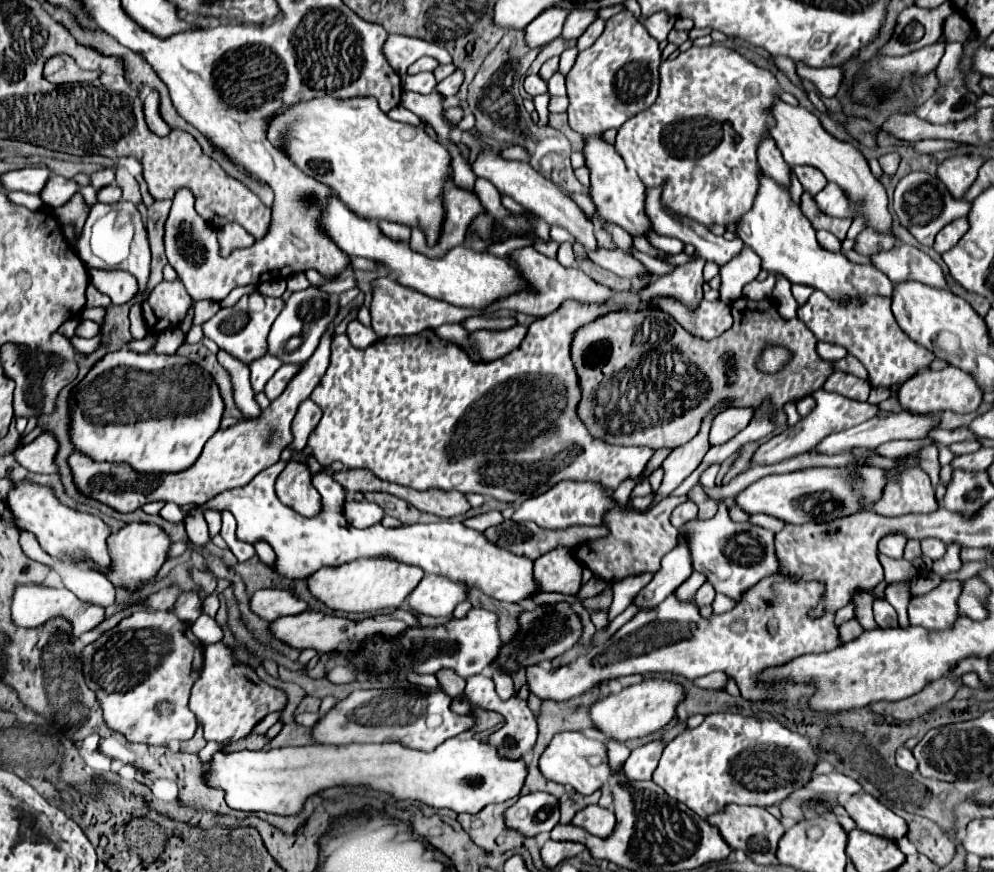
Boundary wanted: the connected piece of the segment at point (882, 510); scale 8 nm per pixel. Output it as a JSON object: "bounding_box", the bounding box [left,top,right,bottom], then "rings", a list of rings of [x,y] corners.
{"bounding_box":[870,469,940,517],"rings":[[[890,469],[890,473],[898,473],[900,477],[894,477],[894,481],[886,485],[882,501],[878,501],[870,511],[894,517],[906,513],[932,513],[940,509],[926,473],[920,469]]]}

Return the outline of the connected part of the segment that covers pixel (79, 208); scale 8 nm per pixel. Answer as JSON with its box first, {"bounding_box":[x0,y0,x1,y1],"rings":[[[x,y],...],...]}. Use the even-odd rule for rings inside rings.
{"bounding_box":[54,193,90,235],"rings":[[[78,193],[78,197],[70,201],[70,205],[62,205],[62,209],[54,209],[54,213],[62,225],[74,225],[74,233],[78,235],[84,229],[86,217],[90,213],[90,205],[86,205],[84,197]]]}

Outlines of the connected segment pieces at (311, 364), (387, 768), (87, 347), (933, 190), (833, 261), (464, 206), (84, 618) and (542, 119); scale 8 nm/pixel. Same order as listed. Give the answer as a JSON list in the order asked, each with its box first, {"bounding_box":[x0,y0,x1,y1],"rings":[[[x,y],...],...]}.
[{"bounding_box":[68,333,332,513],"rings":[[[326,333],[314,357],[310,357],[310,361],[304,363],[302,373],[298,373],[298,377],[290,381],[286,393],[282,393],[278,401],[272,401],[270,407],[260,413],[260,417],[232,425],[228,429],[220,429],[206,443],[202,455],[190,469],[182,473],[138,473],[126,463],[98,463],[88,455],[76,451],[74,455],[70,455],[68,463],[74,473],[74,481],[78,489],[84,495],[94,497],[114,507],[120,513],[130,513],[142,507],[144,503],[152,503],[152,501],[172,501],[176,505],[204,505],[226,489],[248,485],[260,471],[278,463],[282,449],[290,445],[292,441],[290,423],[296,415],[298,405],[310,397],[314,387],[320,383],[320,379],[326,373],[330,361],[330,343],[332,343],[332,333]]]},{"bounding_box":[206,737,528,815],"rings":[[[454,737],[434,751],[416,751],[400,743],[378,745],[308,745],[270,751],[216,753],[206,783],[226,791],[226,803],[236,811],[266,811],[294,815],[302,811],[306,797],[334,785],[370,785],[398,799],[416,799],[432,807],[476,815],[490,803],[518,797],[528,775],[524,759],[502,757],[490,743],[474,737]]]},{"bounding_box":[70,335,102,355],"rings":[[[96,335],[96,337],[92,337],[92,339],[82,339],[82,337],[72,337],[70,341],[72,341],[72,345],[74,345],[74,349],[78,351],[78,353],[84,353],[84,355],[88,355],[88,353],[94,353],[96,349],[98,349],[98,339],[102,339],[100,335]]]},{"bounding_box":[894,171,970,245],"rings":[[[912,171],[904,179],[900,179],[900,183],[896,185],[894,211],[896,211],[898,219],[900,219],[900,223],[922,245],[934,245],[934,237],[942,227],[946,227],[948,223],[952,223],[952,221],[956,221],[960,217],[968,217],[970,203],[966,203],[962,199],[954,199],[950,195],[950,191],[946,189],[946,185],[942,185],[942,181],[938,181],[938,177],[932,177],[932,175],[924,173],[924,171]]]},{"bounding_box":[736,175,892,299],"rings":[[[758,175],[760,187],[754,197],[752,209],[742,215],[736,223],[736,235],[744,241],[746,247],[754,249],[762,259],[762,269],[768,273],[784,275],[792,283],[812,285],[814,289],[824,291],[834,297],[836,291],[844,295],[844,299],[864,299],[868,295],[892,295],[892,281],[872,265],[856,265],[848,261],[842,253],[824,251],[816,237],[814,227],[802,215],[800,205],[792,201],[788,187],[782,187],[772,177]]]},{"bounding_box":[410,187,486,257],"rings":[[[446,187],[442,193],[442,205],[444,205],[444,221],[442,221],[442,231],[440,237],[434,245],[428,245],[426,235],[420,227],[412,229],[410,245],[418,249],[420,253],[428,257],[442,257],[452,247],[458,245],[458,239],[466,235],[470,223],[474,217],[480,213],[486,213],[482,207],[478,195],[474,191],[458,189],[458,187]]]},{"bounding_box":[12,585,106,637],"rings":[[[22,585],[16,589],[14,601],[12,601],[12,619],[16,625],[34,627],[34,625],[42,625],[42,621],[56,617],[56,615],[66,617],[74,625],[74,637],[78,637],[86,631],[92,631],[94,627],[98,627],[106,619],[104,607],[80,601],[68,589],[50,589],[50,587],[42,587],[42,585]]]},{"bounding_box":[533,92,550,126],"rings":[[[548,92],[544,93],[542,95],[538,95],[536,97],[534,97],[534,99],[533,99],[535,110],[538,113],[538,116],[539,116],[539,121],[538,121],[539,126],[544,126],[548,122],[549,100],[550,100],[550,95],[549,95]]]}]

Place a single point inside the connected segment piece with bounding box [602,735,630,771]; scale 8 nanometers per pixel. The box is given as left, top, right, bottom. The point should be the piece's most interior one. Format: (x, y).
(618, 751)

